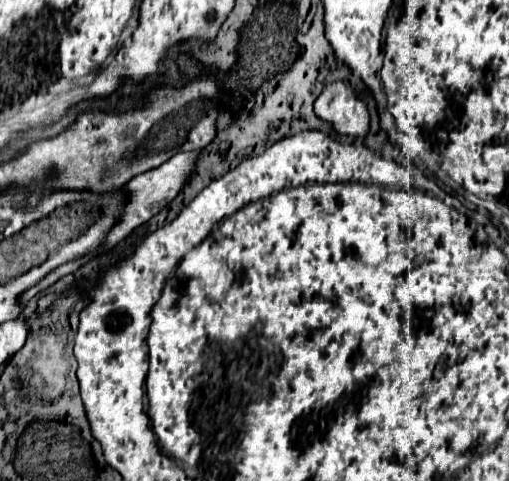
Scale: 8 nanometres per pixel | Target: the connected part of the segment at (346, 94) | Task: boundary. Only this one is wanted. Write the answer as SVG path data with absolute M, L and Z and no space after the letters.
M345 81L331 83L323 95L315 101L315 115L345 135L363 139L369 133L369 113L363 101L359 101Z

